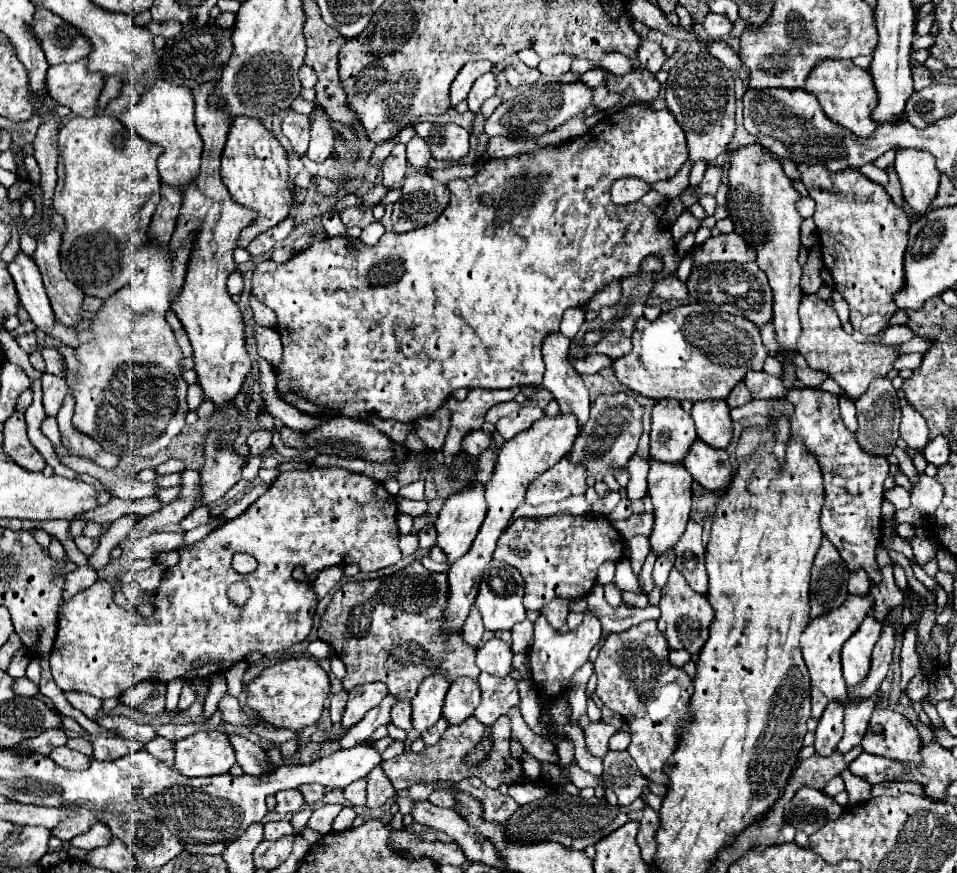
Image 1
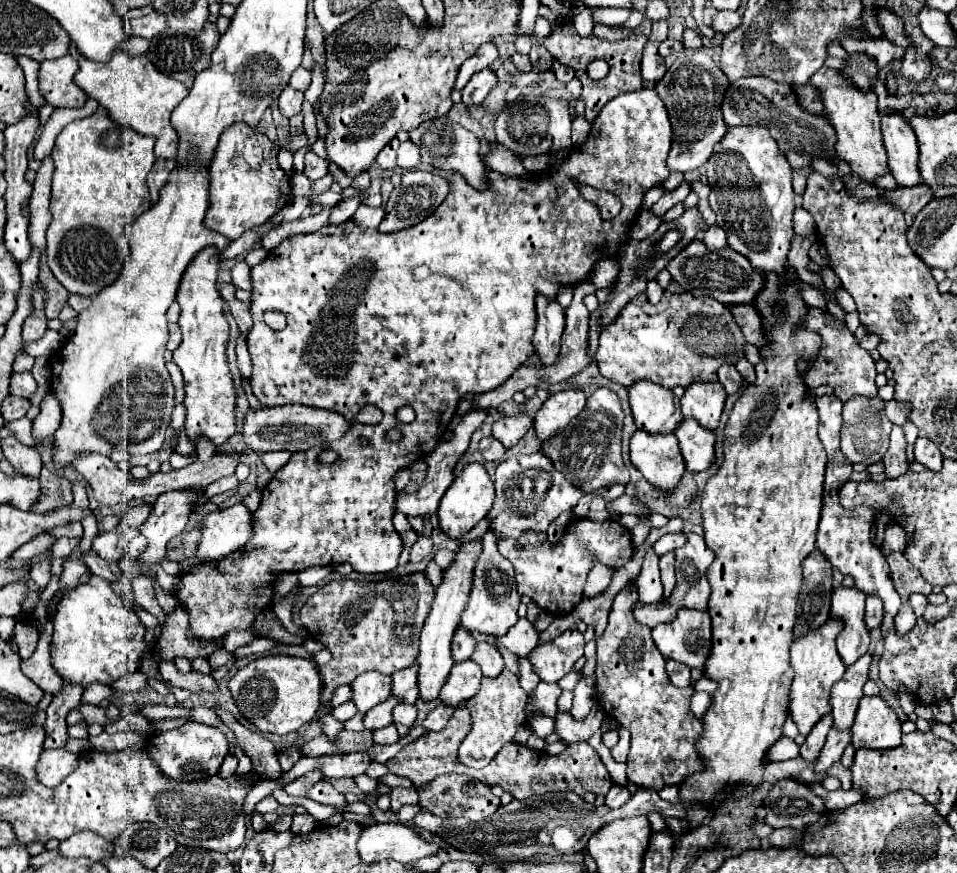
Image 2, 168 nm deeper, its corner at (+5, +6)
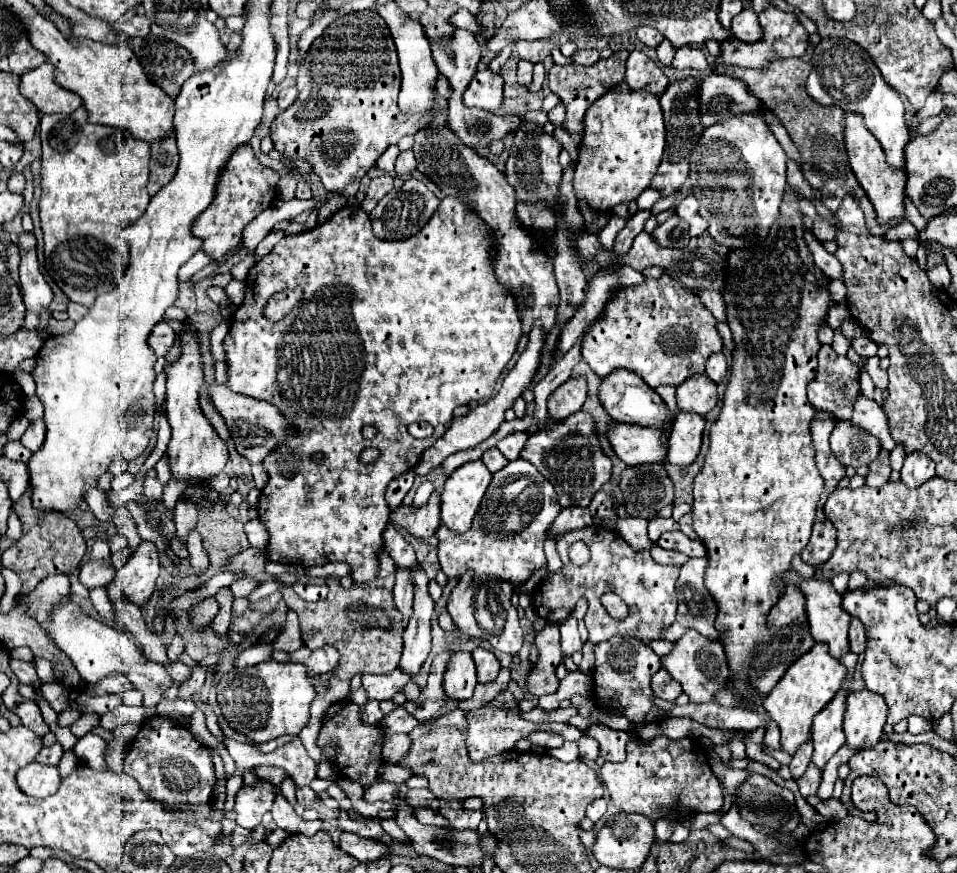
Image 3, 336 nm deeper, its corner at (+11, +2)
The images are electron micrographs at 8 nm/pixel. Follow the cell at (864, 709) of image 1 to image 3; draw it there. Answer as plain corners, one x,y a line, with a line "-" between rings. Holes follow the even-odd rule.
809,764
807,772
797,780
797,786
799,786
801,796
807,798
807,796
817,794
819,782
821,782
821,770
817,770
817,766
811,766
811,764

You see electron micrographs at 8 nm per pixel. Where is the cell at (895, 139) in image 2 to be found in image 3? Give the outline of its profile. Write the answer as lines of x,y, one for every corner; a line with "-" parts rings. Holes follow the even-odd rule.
825,36
813,50
811,74
805,82
805,90
821,106
837,106
843,112
861,114
867,130
881,142
887,162
893,166
905,166
905,144
909,142
909,128
903,118
903,100
881,76
871,56
855,42
837,36

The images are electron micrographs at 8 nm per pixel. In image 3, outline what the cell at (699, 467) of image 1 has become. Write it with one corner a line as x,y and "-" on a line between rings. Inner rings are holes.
679,412
675,416
671,434
669,434
669,452
667,460
671,464
689,466
701,448
701,434
703,434
705,420
699,414

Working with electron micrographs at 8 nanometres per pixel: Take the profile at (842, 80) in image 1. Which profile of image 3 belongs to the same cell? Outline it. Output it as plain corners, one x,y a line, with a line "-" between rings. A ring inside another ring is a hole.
845,114
847,124
845,124
845,144
847,144
847,156
849,164
853,168
855,178
863,186
865,194
869,196
875,214
877,214
877,224
893,224
893,222
903,222
905,220
905,170
897,170
895,166
889,166
885,162
885,154
881,150
881,144
873,138
873,134
865,128
863,120
859,114

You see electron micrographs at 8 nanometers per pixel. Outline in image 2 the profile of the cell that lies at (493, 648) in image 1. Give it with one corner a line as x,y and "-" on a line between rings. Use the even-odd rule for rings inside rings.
487,642
477,644
471,660
481,666
483,676
487,676
487,678
495,678
503,670
503,658
501,658
499,650

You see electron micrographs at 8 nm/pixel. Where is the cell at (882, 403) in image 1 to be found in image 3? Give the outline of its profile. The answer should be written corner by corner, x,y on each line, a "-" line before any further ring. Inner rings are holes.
841,420
831,432
831,452
843,466
863,466
877,458
879,454
877,438
863,434
857,426

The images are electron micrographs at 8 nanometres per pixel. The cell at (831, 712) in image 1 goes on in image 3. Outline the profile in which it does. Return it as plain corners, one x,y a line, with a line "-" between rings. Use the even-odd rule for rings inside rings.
807,742
807,744
801,746
799,752
793,756
793,760
791,760
791,764
789,764
789,770
791,770
791,778
793,778
793,780
797,780
797,778
803,776
803,772
807,770
807,764
809,764
809,760
811,760
811,754
813,754
813,746
811,746
811,742

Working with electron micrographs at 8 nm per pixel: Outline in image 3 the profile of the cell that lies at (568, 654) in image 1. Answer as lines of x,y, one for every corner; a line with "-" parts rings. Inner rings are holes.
569,616
565,622
559,624
559,628
561,628
561,652
571,656
573,652
581,650
583,642
577,632
577,620
573,616

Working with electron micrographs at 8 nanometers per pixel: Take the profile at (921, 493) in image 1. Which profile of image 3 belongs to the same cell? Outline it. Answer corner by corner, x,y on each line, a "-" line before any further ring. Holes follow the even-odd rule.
881,450
881,454
877,456
877,460
869,464
869,472
867,472
867,476
865,476
865,486
881,488
883,484
887,484
889,474
891,474
889,452
887,452
887,450

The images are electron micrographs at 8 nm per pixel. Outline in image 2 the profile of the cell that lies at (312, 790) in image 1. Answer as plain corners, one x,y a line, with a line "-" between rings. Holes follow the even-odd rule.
319,780
319,784
315,784
309,792
307,798
321,802
321,804
331,804
335,808
343,808
345,806
345,798
327,782
327,780

